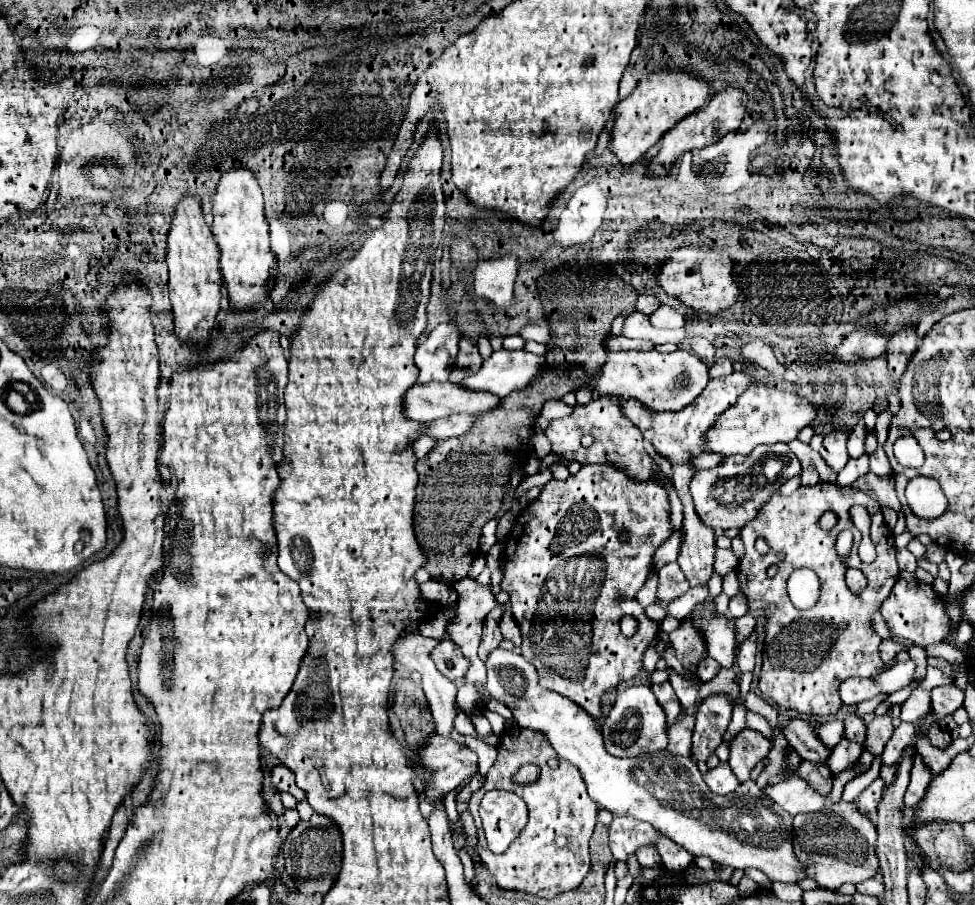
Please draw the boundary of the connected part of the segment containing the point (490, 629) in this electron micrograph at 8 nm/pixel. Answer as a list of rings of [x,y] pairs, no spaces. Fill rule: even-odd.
[[[508,604],[499,605],[486,616],[485,624],[483,624],[483,638],[481,638],[481,646],[479,646],[479,658],[481,660],[485,660],[487,654],[501,644],[503,636],[499,630],[499,620],[507,610],[510,610]]]

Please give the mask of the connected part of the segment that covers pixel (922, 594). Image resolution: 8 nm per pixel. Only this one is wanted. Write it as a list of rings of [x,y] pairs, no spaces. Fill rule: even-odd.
[[[899,578],[891,590],[891,594],[887,596],[887,600],[881,604],[881,614],[889,626],[889,630],[915,644],[915,646],[929,646],[929,644],[939,644],[939,640],[943,640],[947,636],[951,621],[947,612],[945,612],[945,604],[941,602],[940,597],[929,598],[929,584],[925,582],[907,582],[903,578]]]

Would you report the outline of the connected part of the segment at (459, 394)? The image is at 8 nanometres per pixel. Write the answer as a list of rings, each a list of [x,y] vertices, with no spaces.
[[[431,382],[431,384],[415,384],[405,392],[403,398],[403,414],[409,420],[417,422],[433,422],[451,414],[477,414],[477,412],[487,412],[499,404],[499,396],[495,394],[475,394],[469,390],[463,390],[463,386],[453,384],[453,382]]]

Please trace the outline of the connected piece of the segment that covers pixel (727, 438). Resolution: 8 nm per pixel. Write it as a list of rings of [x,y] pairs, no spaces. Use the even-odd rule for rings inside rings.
[[[753,382],[735,402],[735,406],[727,408],[715,426],[711,428],[709,442],[711,450],[709,452],[719,452],[725,456],[731,454],[749,454],[755,446],[759,444],[777,444],[777,442],[791,442],[797,438],[799,430],[807,424],[811,424],[817,416],[819,408],[807,402],[805,396],[797,392],[787,392],[779,390],[775,386],[763,384],[763,382]]]

